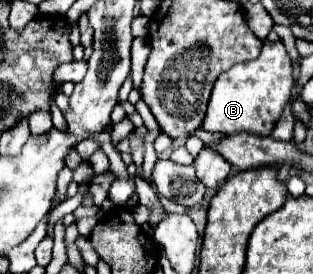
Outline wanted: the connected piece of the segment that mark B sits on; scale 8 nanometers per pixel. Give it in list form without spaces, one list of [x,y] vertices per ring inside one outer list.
[[[266,40],[262,52],[252,62],[234,64],[230,70],[218,76],[210,102],[208,112],[202,122],[202,130],[206,132],[220,132],[220,134],[234,134],[234,132],[254,132],[258,136],[268,136],[282,110],[290,98],[292,90],[292,64],[286,54],[282,42]]]

